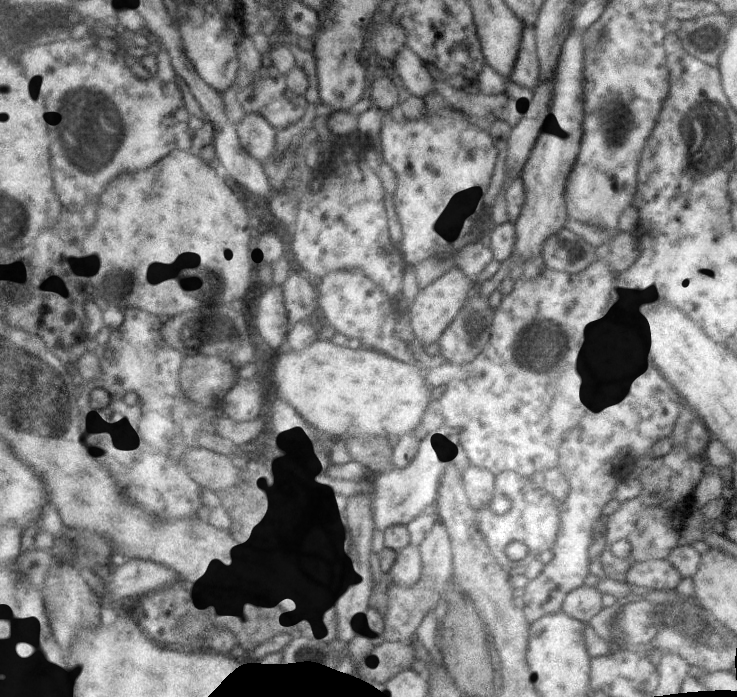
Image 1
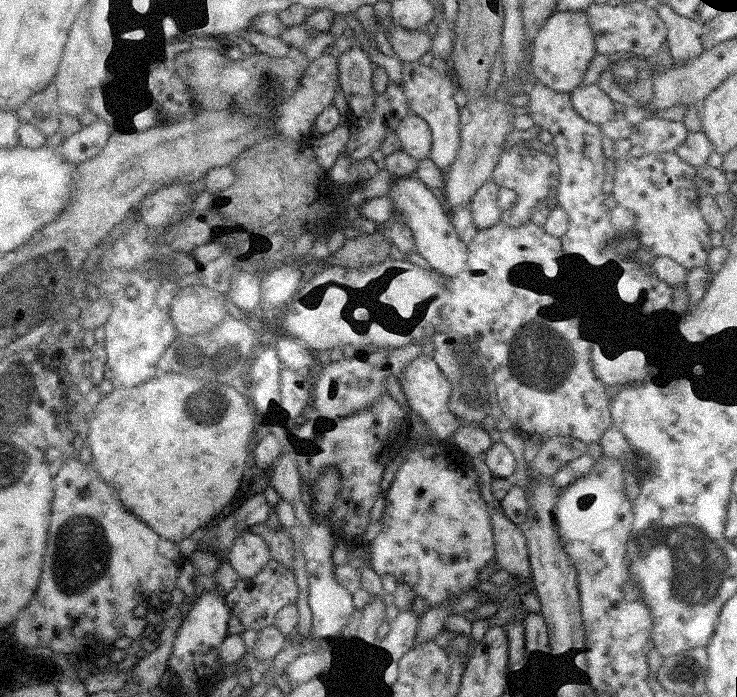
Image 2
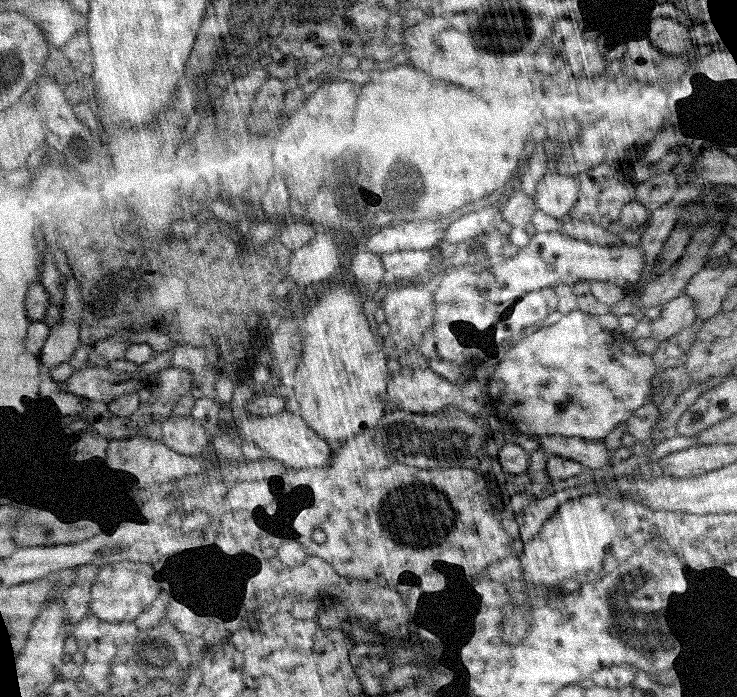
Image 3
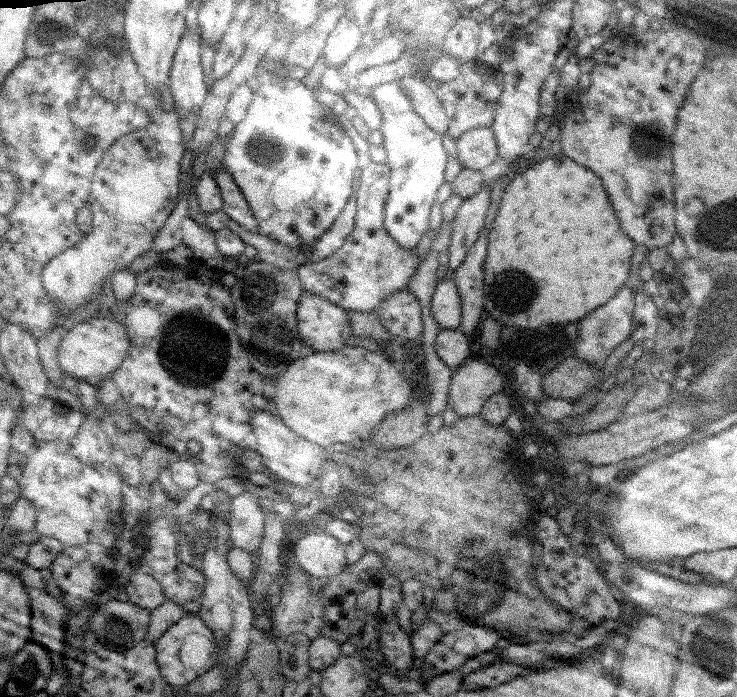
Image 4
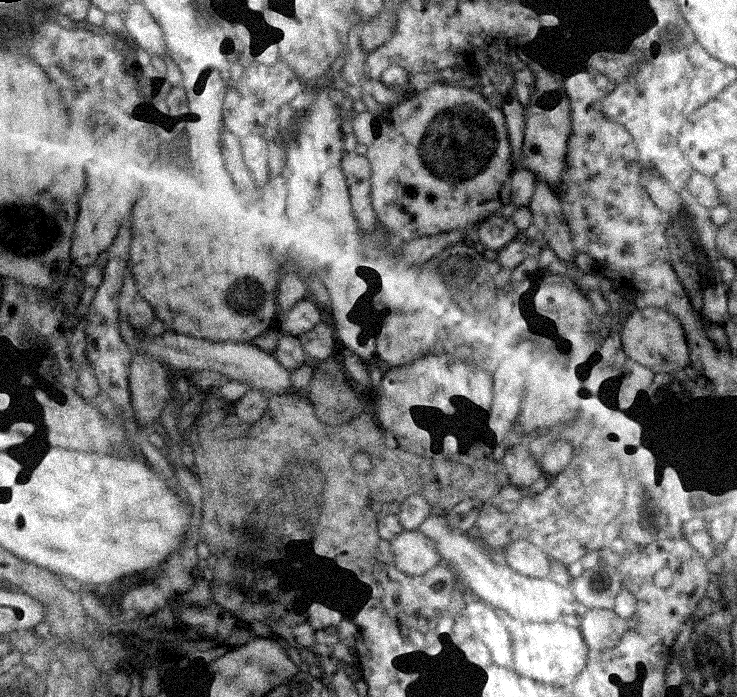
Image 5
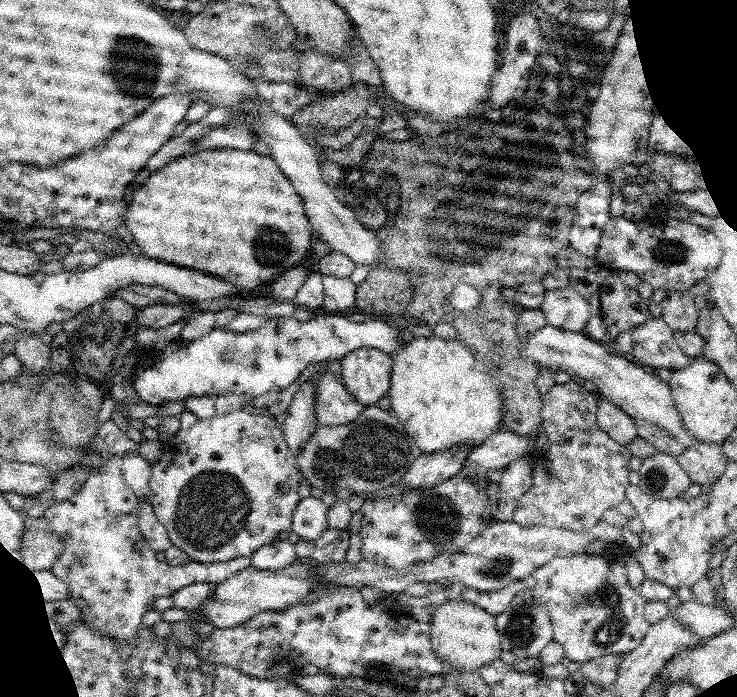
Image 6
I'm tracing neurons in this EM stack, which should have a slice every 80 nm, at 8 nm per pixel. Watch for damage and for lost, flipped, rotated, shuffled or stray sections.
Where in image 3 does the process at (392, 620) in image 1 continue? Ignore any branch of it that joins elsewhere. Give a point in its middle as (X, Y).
(136, 462)

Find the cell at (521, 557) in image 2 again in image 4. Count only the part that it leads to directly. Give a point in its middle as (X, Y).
(235, 209)

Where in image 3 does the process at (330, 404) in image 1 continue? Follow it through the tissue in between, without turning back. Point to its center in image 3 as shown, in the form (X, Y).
(339, 385)

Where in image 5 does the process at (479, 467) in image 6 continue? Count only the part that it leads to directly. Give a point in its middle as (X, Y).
(519, 463)

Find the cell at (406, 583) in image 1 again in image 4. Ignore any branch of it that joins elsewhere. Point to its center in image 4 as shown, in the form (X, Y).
(321, 556)

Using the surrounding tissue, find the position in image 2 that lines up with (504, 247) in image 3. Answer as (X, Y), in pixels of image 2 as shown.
(293, 490)

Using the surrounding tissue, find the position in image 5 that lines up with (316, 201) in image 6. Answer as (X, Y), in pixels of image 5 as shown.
(221, 355)

